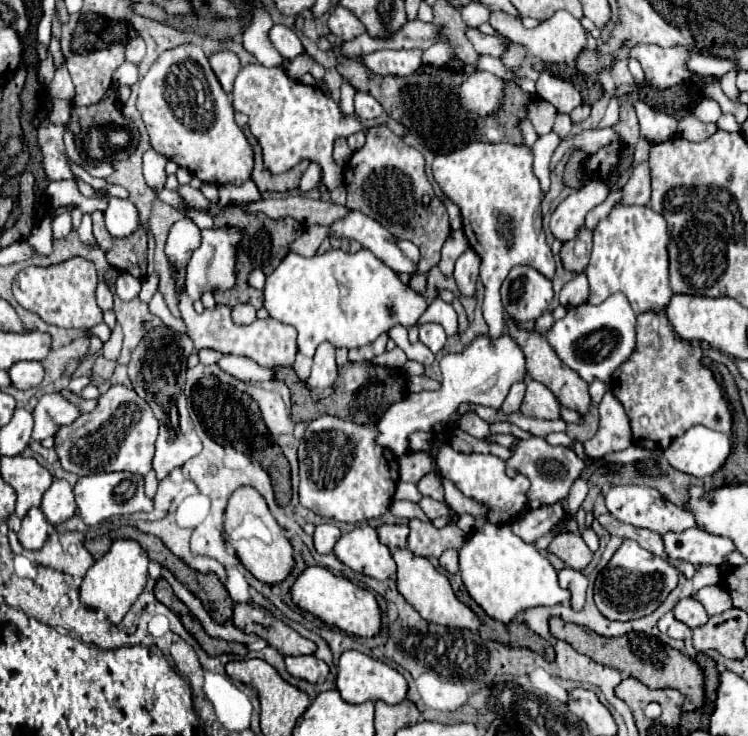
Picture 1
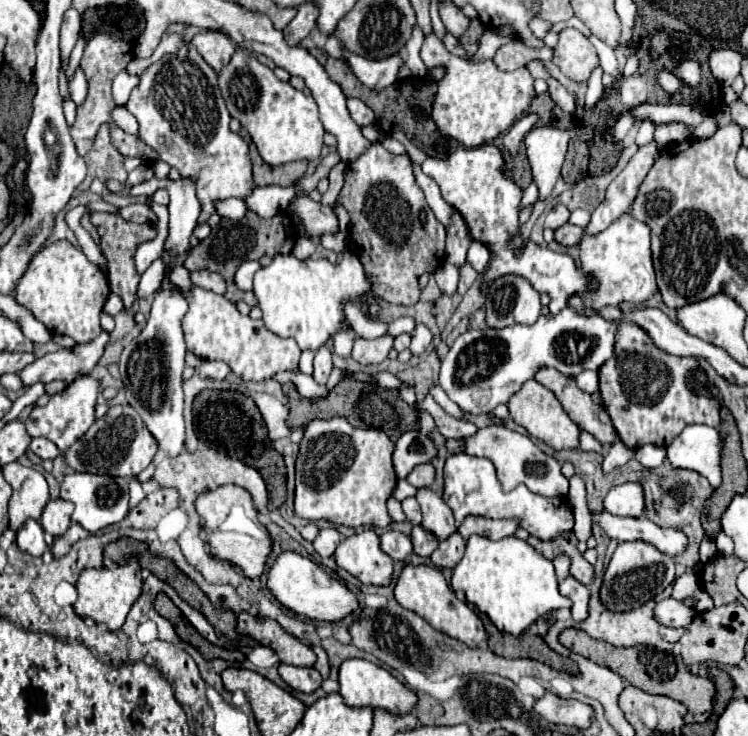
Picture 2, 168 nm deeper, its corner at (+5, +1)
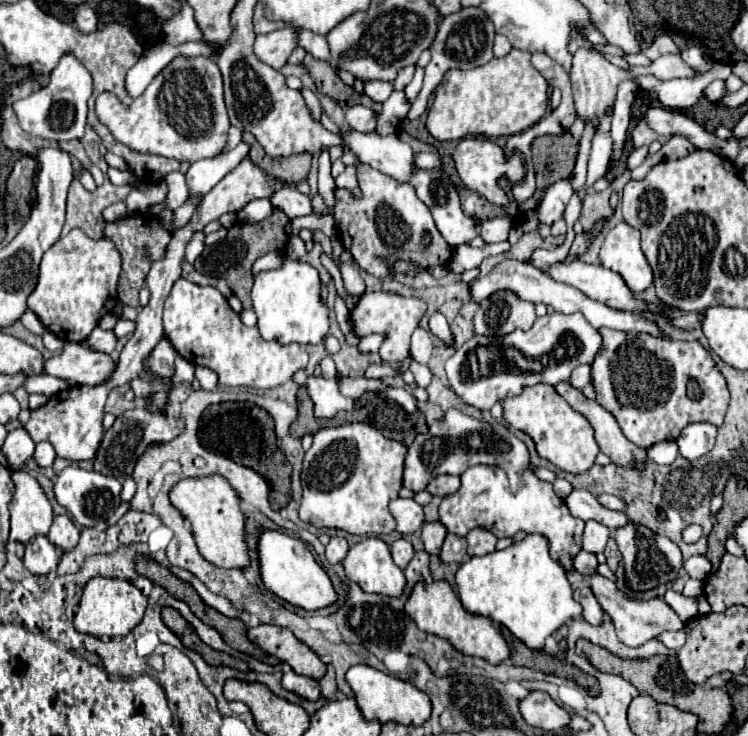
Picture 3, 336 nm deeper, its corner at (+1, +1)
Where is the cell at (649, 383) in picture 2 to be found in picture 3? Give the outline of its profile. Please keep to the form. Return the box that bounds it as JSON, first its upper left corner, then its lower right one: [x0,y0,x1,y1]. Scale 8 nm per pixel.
[592,327,730,449]

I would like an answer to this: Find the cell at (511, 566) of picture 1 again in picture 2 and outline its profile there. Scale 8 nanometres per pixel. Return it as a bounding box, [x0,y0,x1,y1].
[450,535,572,635]

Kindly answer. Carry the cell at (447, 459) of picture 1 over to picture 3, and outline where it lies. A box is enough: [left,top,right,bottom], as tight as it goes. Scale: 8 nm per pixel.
[440,465,584,569]

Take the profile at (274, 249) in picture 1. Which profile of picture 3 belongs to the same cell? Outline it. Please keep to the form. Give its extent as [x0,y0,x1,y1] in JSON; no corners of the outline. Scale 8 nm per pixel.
[194,209,290,309]

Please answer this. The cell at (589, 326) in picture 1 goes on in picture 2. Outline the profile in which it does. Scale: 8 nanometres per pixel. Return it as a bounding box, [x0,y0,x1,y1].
[440,307,618,413]

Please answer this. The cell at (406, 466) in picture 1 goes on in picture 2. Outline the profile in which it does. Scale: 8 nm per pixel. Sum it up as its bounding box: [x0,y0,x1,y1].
[406,465,436,489]

